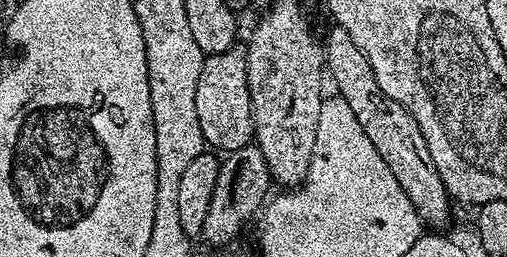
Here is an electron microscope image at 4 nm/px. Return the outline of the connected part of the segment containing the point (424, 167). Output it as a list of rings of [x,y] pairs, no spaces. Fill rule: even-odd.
[[[332,26],[328,32],[328,72],[336,83],[335,91],[346,102],[350,102],[350,110],[358,118],[362,130],[366,130],[366,138],[374,142],[374,146],[384,153],[386,166],[390,166],[390,174],[398,178],[406,198],[414,206],[421,221],[428,224],[429,229],[440,230],[452,216],[453,201],[450,199],[446,186],[434,166],[434,158],[430,158],[430,150],[426,150],[426,138],[422,138],[422,130],[418,130],[418,122],[404,106],[398,103],[390,94],[378,86],[378,78],[374,78],[374,70],[368,61],[368,55],[350,38],[346,30]]]

